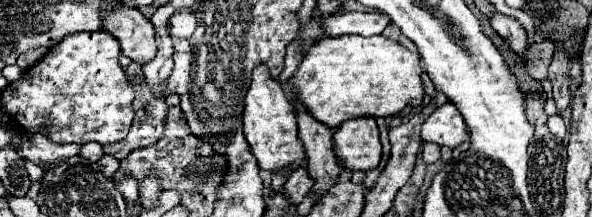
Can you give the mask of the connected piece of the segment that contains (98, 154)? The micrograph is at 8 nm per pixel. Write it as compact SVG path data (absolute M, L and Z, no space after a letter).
M88 142L88 144L84 144L82 146L82 152L80 152L80 156L82 158L86 158L86 160L90 160L90 162L98 162L100 158L102 158L102 146L98 144L98 142Z

